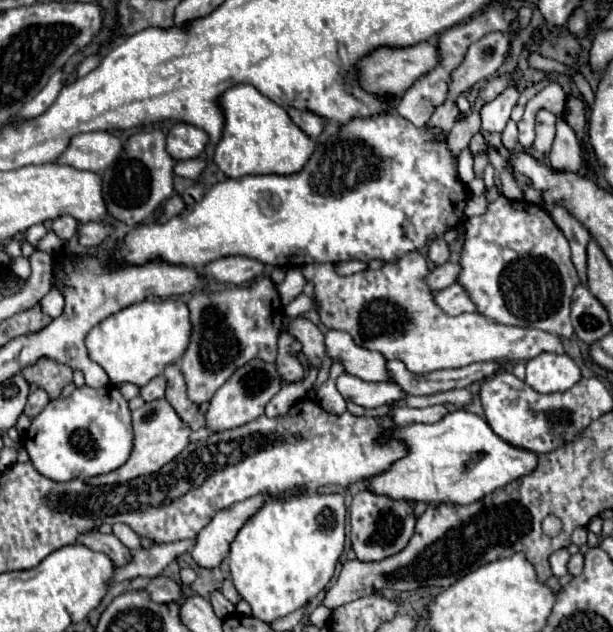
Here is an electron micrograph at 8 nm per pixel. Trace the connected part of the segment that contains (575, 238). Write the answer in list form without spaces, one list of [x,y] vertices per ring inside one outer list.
[[[554,206],[550,210],[550,216],[556,222],[556,226],[564,232],[564,236],[568,238],[570,248],[572,248],[572,262],[576,266],[580,282],[586,284],[586,246],[590,242],[588,230],[560,206]]]

